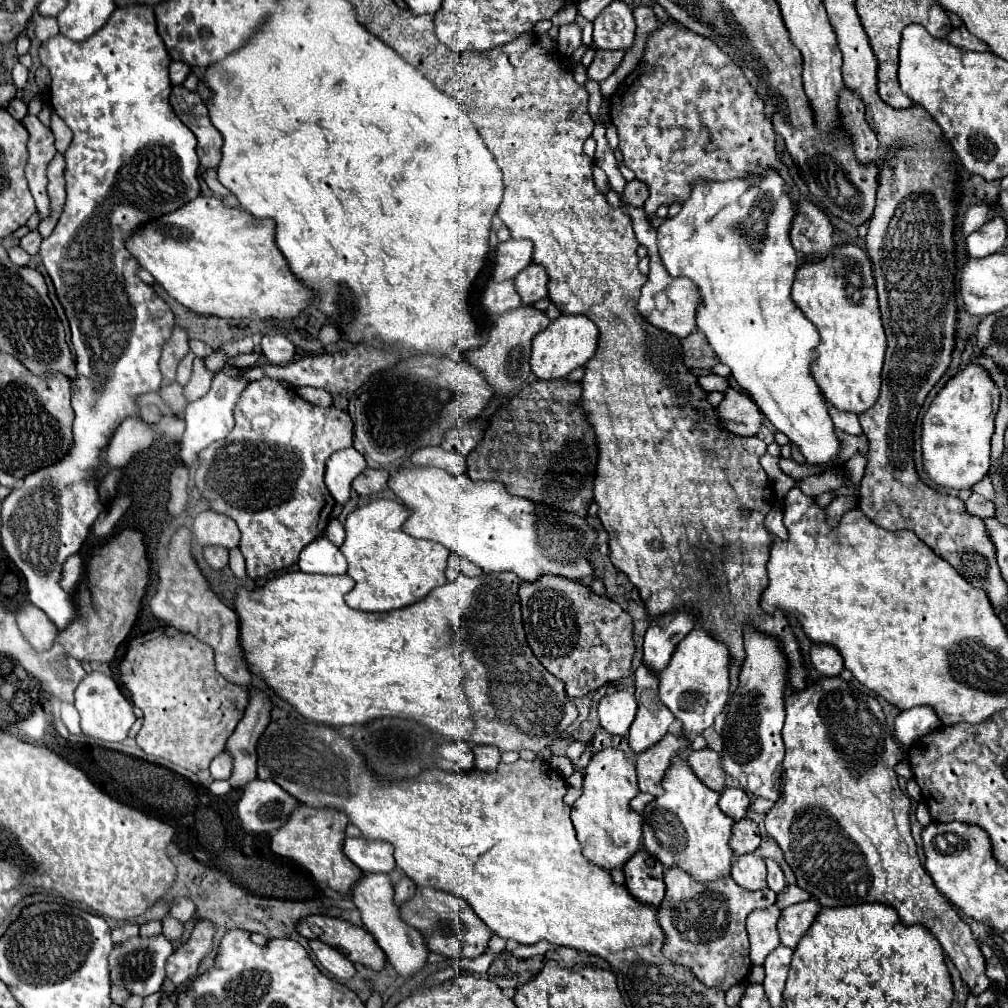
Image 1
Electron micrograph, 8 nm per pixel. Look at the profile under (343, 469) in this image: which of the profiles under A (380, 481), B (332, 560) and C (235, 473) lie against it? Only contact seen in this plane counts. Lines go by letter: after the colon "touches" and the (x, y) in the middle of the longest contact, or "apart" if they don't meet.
A: touches (357, 477)
B: apart
C: touches (323, 473)

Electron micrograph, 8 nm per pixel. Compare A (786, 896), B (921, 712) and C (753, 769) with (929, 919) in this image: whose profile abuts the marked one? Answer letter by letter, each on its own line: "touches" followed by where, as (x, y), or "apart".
A: touches (803, 890)
B: touches (897, 740)
C: touches (784, 746)

